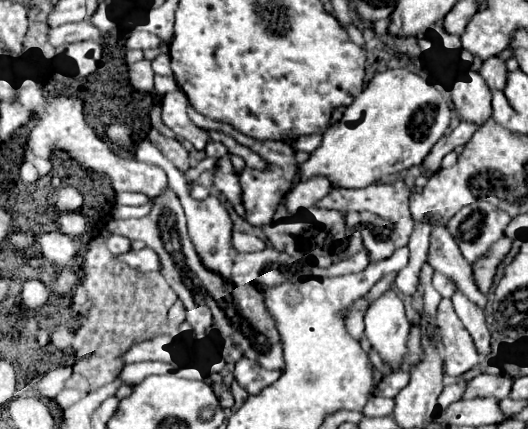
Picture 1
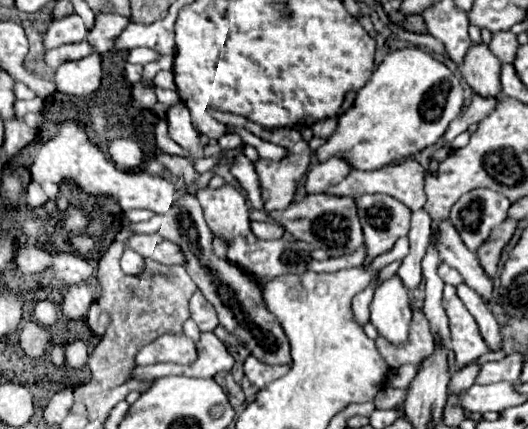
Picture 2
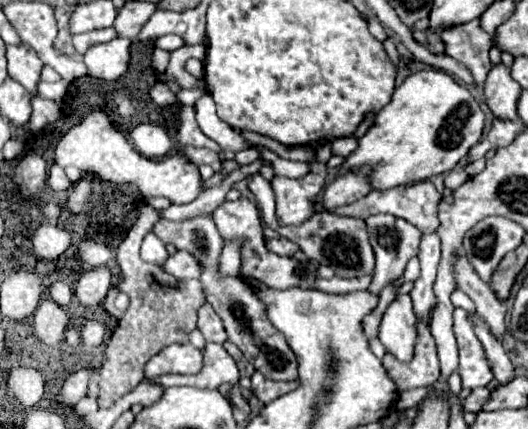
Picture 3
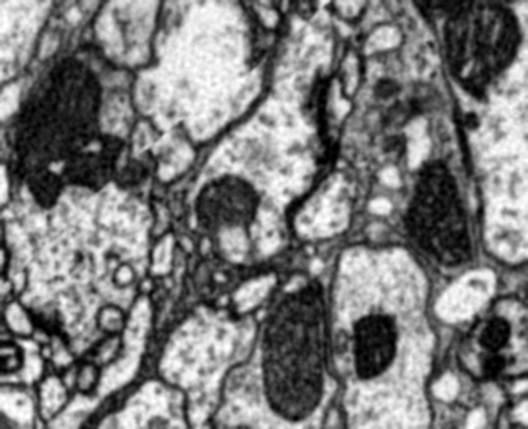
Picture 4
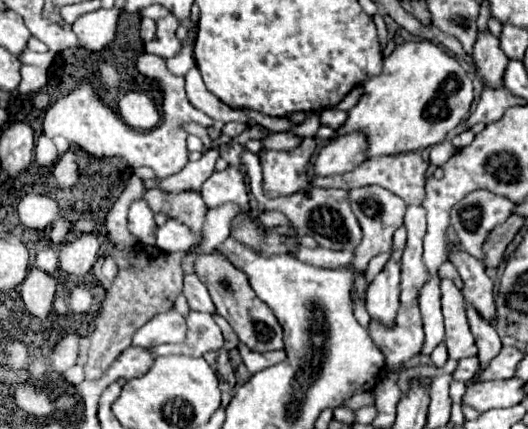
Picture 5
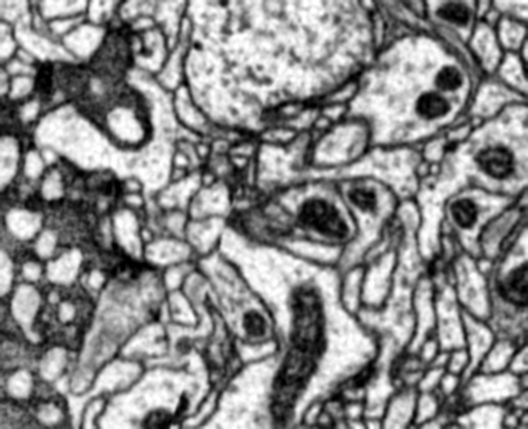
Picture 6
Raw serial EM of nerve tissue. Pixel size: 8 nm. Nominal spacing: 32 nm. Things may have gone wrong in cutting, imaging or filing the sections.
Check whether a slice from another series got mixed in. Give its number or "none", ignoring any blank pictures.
4

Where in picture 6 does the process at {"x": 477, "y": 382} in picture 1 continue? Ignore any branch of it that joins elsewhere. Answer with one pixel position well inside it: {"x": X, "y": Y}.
{"x": 497, "y": 361}

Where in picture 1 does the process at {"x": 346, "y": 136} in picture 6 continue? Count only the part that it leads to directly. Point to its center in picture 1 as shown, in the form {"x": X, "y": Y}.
{"x": 310, "y": 193}

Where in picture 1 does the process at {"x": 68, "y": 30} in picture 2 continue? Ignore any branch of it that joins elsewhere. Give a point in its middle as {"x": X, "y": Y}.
{"x": 72, "y": 8}

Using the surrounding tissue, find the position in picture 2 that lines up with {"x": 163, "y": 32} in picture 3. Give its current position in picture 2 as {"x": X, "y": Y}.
{"x": 134, "y": 46}

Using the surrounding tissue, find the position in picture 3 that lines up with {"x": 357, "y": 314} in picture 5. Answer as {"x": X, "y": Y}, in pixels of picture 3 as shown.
{"x": 371, "y": 343}

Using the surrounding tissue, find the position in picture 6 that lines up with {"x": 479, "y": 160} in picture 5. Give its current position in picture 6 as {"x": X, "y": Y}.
{"x": 473, "y": 154}

